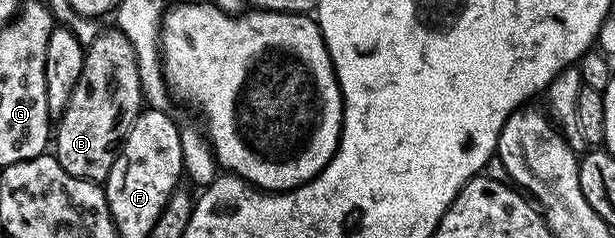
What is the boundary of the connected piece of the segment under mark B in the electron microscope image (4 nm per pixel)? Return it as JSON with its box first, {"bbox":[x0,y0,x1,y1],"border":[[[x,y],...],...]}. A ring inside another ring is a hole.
{"bbox":[54,28,144,184],"border":[[[109,28],[92,43],[87,43],[82,76],[78,76],[78,84],[74,84],[74,93],[70,95],[70,104],[66,104],[66,112],[62,112],[55,123],[54,153],[58,164],[62,164],[62,168],[75,178],[97,184],[107,183],[118,147],[140,115],[143,102],[144,93],[134,48],[121,30]]]}

